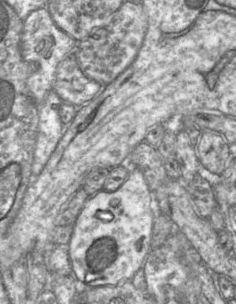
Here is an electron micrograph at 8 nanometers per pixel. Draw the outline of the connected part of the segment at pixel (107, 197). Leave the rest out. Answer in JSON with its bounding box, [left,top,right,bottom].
[68,167,161,288]

